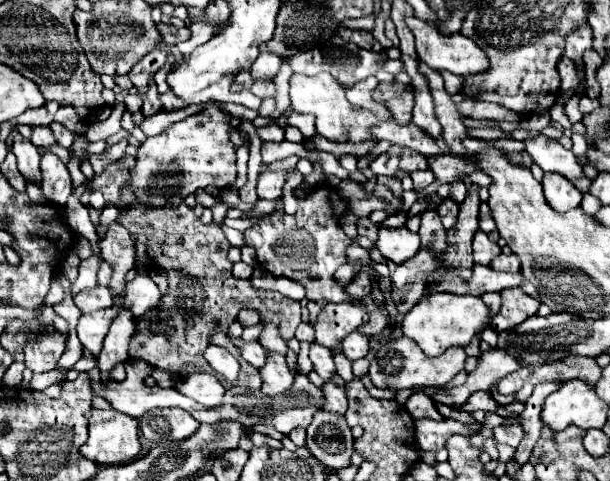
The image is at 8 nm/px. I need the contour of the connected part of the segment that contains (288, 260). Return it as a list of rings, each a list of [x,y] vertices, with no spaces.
[[[317,185],[311,193],[299,199],[299,209],[295,215],[277,211],[275,215],[263,217],[257,227],[245,231],[245,245],[257,251],[257,261],[275,277],[289,277],[299,281],[307,289],[307,297],[325,307],[327,303],[351,301],[353,297],[345,291],[341,283],[333,279],[339,265],[347,261],[349,237],[341,231],[339,219],[347,211],[345,201],[339,197],[337,189],[329,185]]]

